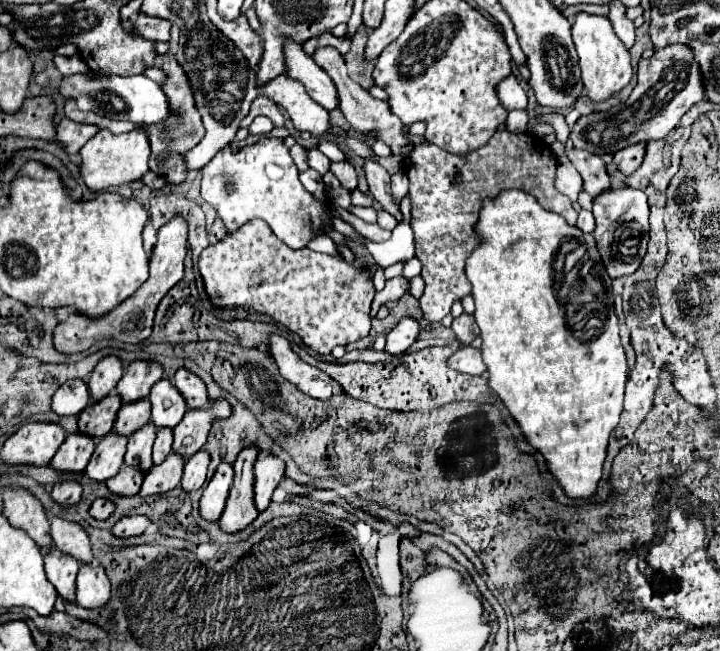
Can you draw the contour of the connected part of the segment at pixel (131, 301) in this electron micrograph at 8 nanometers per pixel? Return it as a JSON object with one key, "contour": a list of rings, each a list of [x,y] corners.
{"contour":[[[171,219],[169,223],[165,223],[165,227],[161,227],[161,231],[157,233],[157,239],[159,241],[157,241],[151,261],[149,261],[151,263],[149,279],[125,303],[121,303],[121,307],[117,307],[117,311],[111,311],[109,315],[105,315],[105,319],[85,319],[81,315],[71,313],[65,323],[59,323],[53,329],[53,347],[59,353],[73,355],[73,353],[87,351],[99,339],[117,339],[123,343],[137,345],[137,343],[143,343],[151,335],[153,317],[155,317],[155,309],[157,309],[159,301],[169,293],[171,287],[175,287],[183,279],[183,259],[187,253],[187,249],[185,249],[185,245],[187,245],[185,219]]]}

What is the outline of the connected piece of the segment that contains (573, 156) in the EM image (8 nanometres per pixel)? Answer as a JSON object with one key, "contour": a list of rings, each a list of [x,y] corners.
{"contour":[[[569,151],[569,161],[575,165],[575,169],[581,173],[583,177],[583,189],[595,199],[597,195],[605,193],[611,189],[611,181],[609,181],[609,175],[605,171],[605,163],[587,153],[587,151]]]}

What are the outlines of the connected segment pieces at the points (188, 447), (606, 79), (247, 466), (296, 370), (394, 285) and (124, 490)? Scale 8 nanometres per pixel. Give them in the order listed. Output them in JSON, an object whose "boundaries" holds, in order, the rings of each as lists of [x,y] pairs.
{"boundaries":[[[[219,399],[211,409],[205,411],[187,411],[185,417],[181,419],[181,423],[173,429],[175,441],[173,441],[173,453],[189,459],[191,455],[195,455],[207,439],[209,433],[209,423],[213,423],[213,419],[221,419],[225,415],[229,415],[229,403],[225,399]]],[[[579,13],[573,23],[573,43],[579,53],[579,65],[583,73],[583,85],[587,89],[587,97],[593,103],[607,101],[615,93],[619,93],[631,81],[631,59],[625,45],[615,35],[607,17]]],[[[247,447],[233,465],[235,479],[227,497],[227,507],[219,519],[219,527],[225,533],[243,531],[259,515],[259,511],[253,507],[253,463],[257,453],[257,447]]],[[[271,335],[271,355],[279,365],[281,375],[305,395],[321,401],[333,395],[333,379],[327,373],[319,371],[317,367],[305,363],[299,355],[295,355],[287,339],[279,335]]],[[[393,277],[387,281],[385,289],[379,291],[373,299],[373,307],[371,307],[371,318],[374,318],[379,311],[379,307],[387,301],[397,301],[401,299],[401,295],[405,295],[409,289],[409,281],[405,281],[405,277]]],[[[121,467],[119,475],[115,475],[113,479],[109,479],[107,489],[113,493],[113,495],[123,495],[123,497],[131,497],[131,495],[137,495],[139,489],[141,489],[141,483],[143,483],[143,475],[141,471],[137,471],[137,467]]]]}

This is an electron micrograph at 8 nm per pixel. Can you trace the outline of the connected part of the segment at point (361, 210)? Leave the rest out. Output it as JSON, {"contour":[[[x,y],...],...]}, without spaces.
{"contour":[[[351,205],[349,211],[351,211],[353,215],[357,215],[359,219],[367,221],[367,223],[375,223],[375,221],[377,221],[377,211],[371,209],[371,207],[353,207],[353,205]]]}

